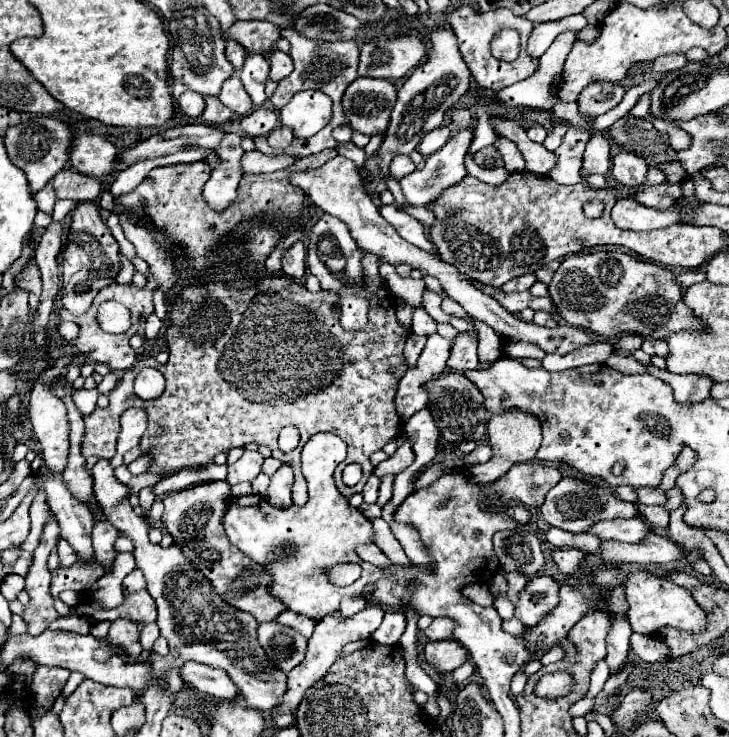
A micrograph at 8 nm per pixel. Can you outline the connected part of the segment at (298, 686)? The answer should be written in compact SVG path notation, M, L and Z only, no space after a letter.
M368 604L362 612L354 614L352 618L342 620L340 614L330 614L328 618L320 620L320 622L316 624L316 628L314 628L312 638L308 640L308 652L306 652L304 660L302 660L296 668L292 668L292 670L288 672L288 688L286 688L286 692L284 692L284 698L282 698L280 706L276 706L274 712L276 712L276 714L286 714L286 712L296 714L298 704L300 704L300 700L304 698L306 690L312 686L312 682L318 682L318 680L322 680L322 678L326 676L328 668L330 668L332 662L336 660L338 650L340 650L346 642L364 640L364 638L372 636L372 632L380 626L382 618L384 618L384 610L382 610L380 606L376 606L376 604Z

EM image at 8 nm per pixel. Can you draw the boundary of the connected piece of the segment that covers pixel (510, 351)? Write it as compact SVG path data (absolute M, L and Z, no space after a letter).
M512 342L504 350L506 350L506 356L512 356L516 360L522 360L522 358L538 358L538 360L542 360L546 356L538 346L522 344L522 342Z

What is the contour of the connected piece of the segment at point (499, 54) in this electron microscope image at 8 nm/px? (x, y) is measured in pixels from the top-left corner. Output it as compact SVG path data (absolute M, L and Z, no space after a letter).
M500 30L492 40L492 54L504 62L516 60L518 44L520 44L520 36L516 36L516 30Z

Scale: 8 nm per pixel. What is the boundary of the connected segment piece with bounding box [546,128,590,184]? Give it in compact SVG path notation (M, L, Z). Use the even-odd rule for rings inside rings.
M570 128L560 144L556 154L556 166L546 174L558 184L578 184L580 182L580 166L582 166L582 152L590 138L588 130Z

